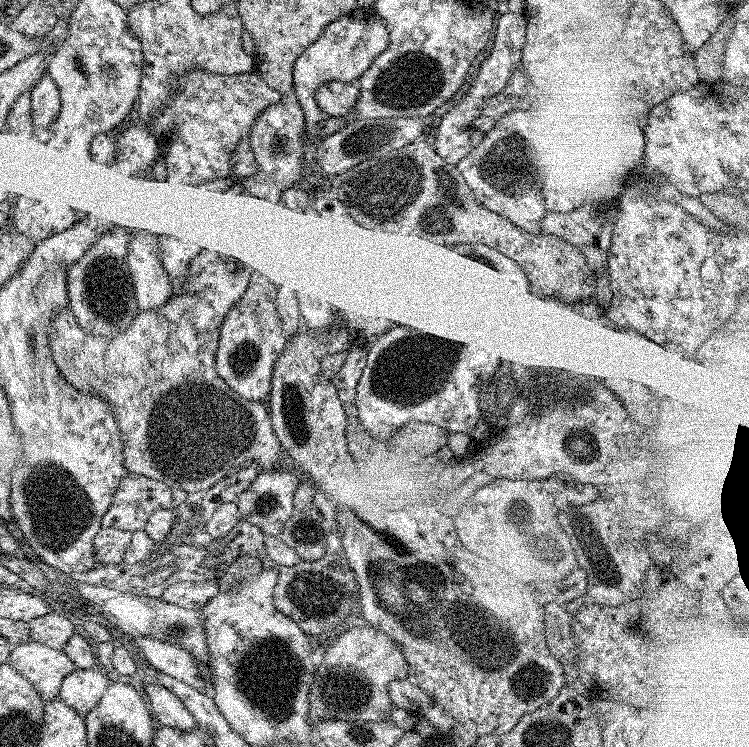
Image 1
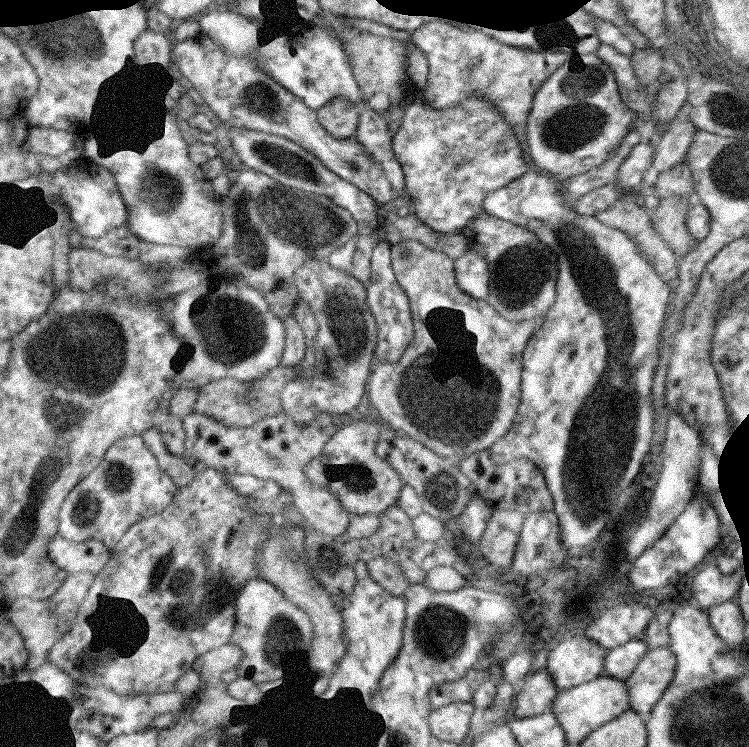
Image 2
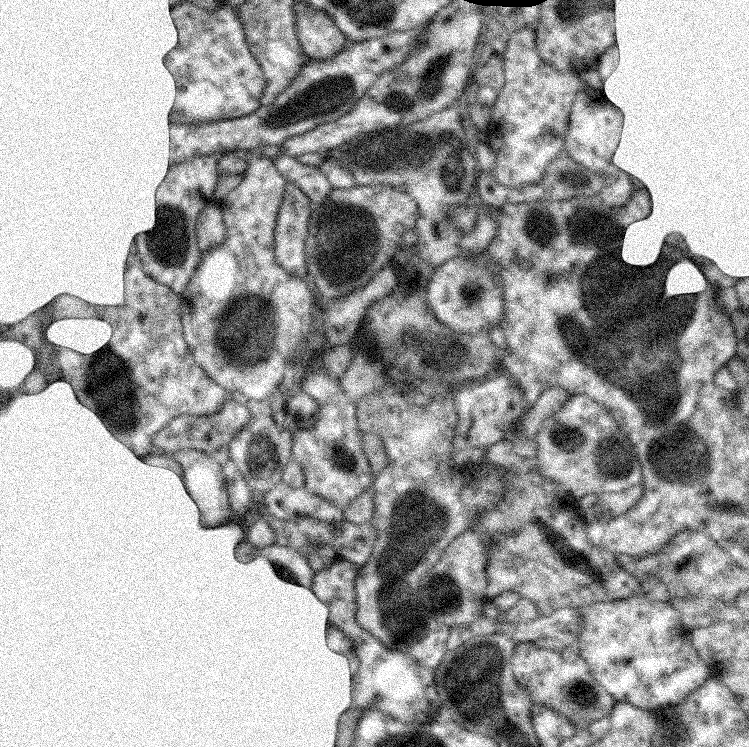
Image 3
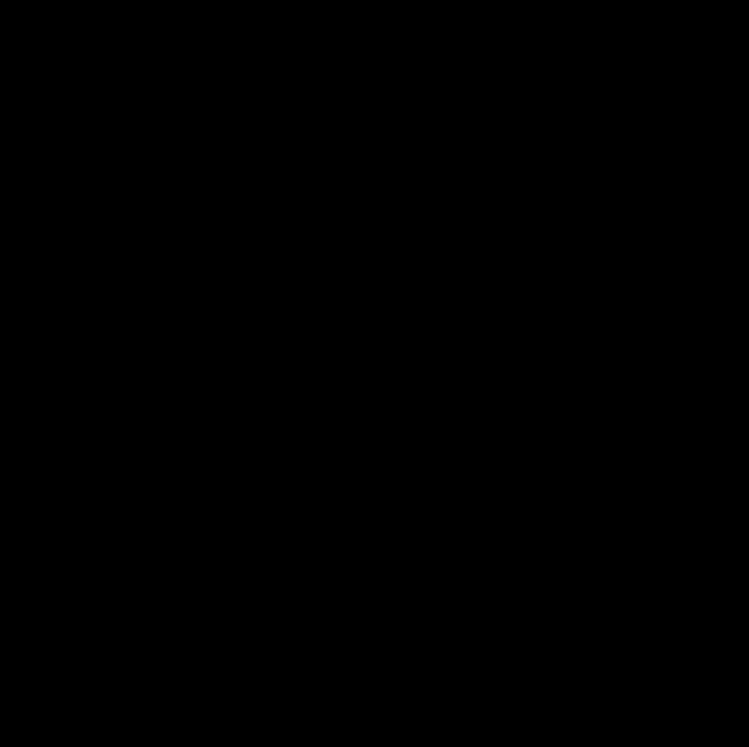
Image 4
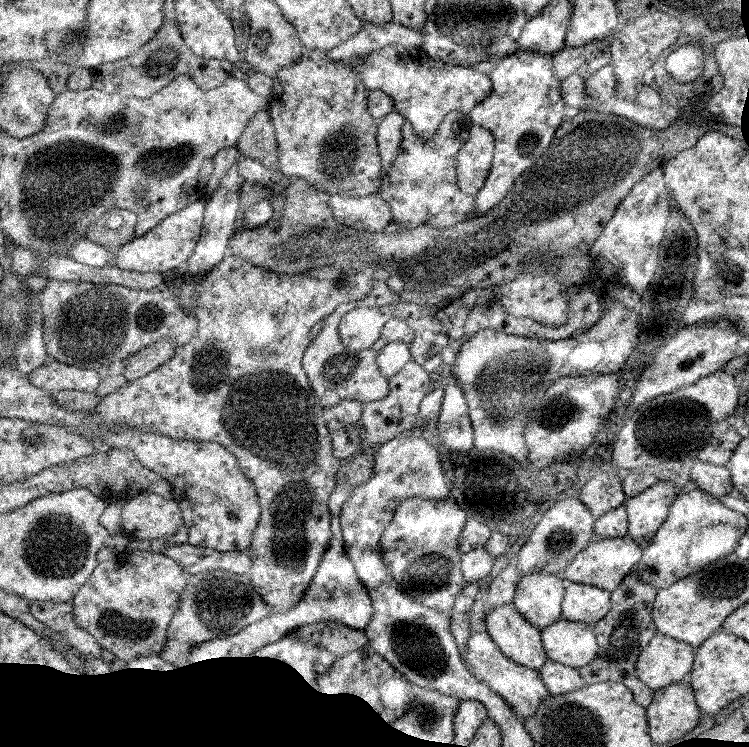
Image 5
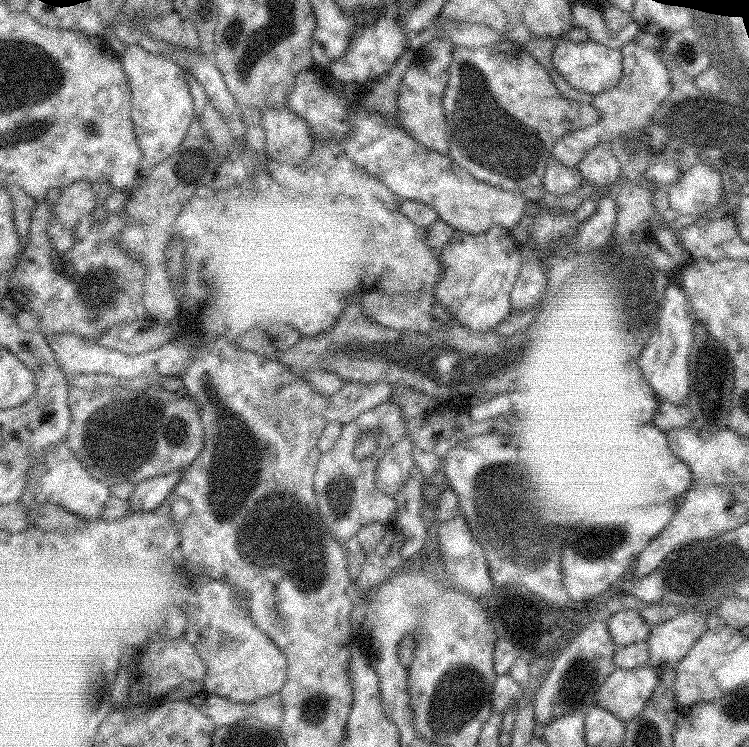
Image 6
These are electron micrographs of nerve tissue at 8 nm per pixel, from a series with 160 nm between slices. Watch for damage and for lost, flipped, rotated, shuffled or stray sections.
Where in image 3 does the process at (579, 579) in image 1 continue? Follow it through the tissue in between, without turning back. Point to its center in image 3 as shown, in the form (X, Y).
(617, 503)

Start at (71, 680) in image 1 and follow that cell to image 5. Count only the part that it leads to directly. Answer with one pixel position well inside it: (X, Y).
(540, 596)

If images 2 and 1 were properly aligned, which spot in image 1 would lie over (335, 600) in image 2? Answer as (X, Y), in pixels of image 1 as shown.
(301, 628)

